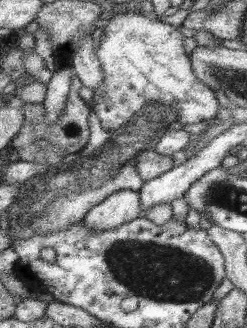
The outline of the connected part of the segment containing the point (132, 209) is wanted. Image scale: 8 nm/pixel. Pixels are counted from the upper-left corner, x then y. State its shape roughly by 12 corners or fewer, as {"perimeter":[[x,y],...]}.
{"perimeter":[[121,190],[82,223],[111,230],[141,216],[140,194]]}

